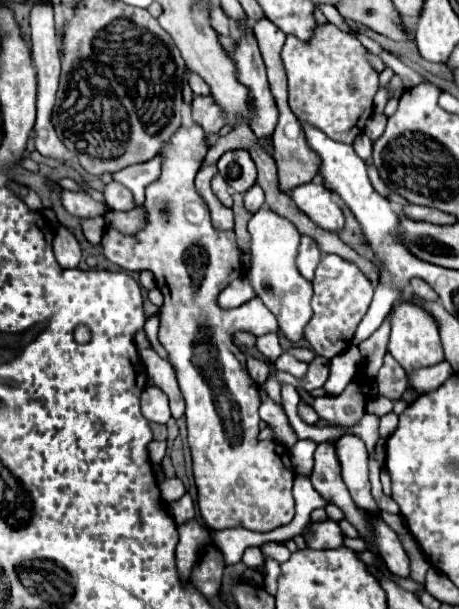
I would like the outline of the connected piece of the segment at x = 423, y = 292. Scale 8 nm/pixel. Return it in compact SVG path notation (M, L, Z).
M414 278L410 284L412 284L412 290L414 290L414 294L416 294L418 298L422 298L422 300L426 300L426 302L436 302L436 300L438 300L438 294L436 294L436 292L432 290L432 286L426 284L424 280Z

